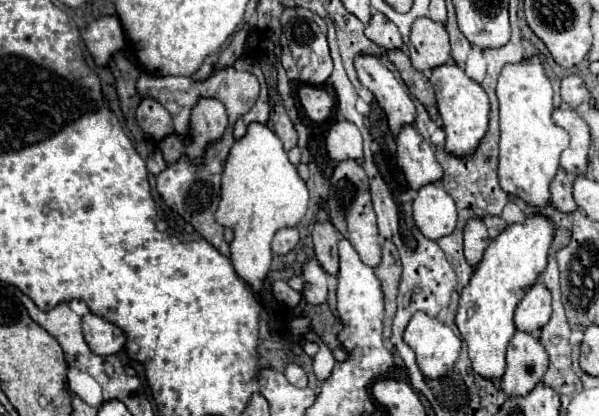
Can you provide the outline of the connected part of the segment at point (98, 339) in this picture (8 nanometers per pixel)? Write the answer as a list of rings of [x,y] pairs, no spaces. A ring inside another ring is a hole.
[[[88,313],[82,317],[82,333],[84,333],[88,347],[96,355],[118,353],[118,351],[122,351],[122,347],[126,343],[126,335],[120,327],[104,321],[102,317],[98,317],[94,313]]]

